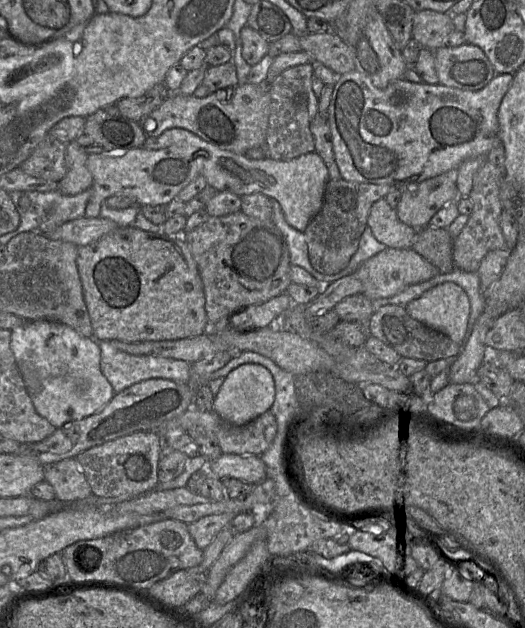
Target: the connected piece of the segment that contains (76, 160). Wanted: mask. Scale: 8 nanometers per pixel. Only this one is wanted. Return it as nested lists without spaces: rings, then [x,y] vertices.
[[[75,141],[66,144],[65,177],[58,182],[57,190],[65,195],[77,195],[92,187],[93,177],[87,167],[88,154]]]

